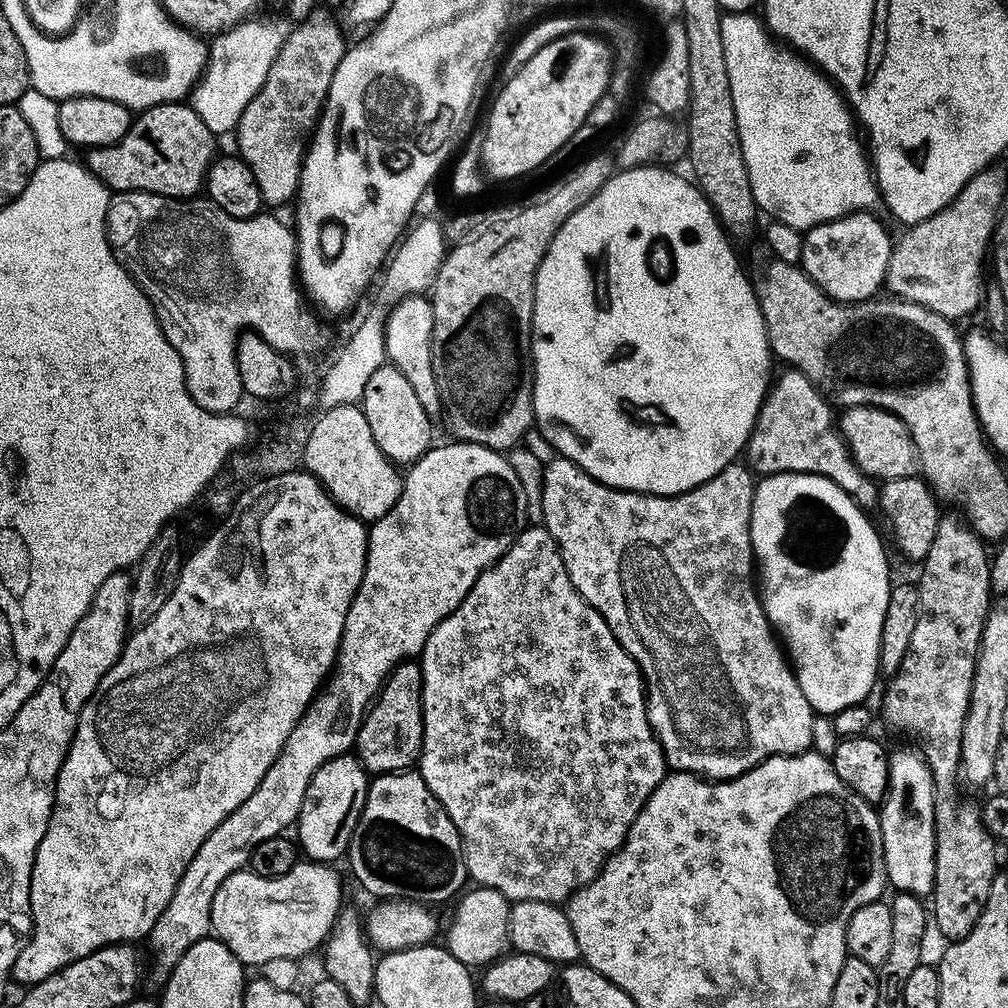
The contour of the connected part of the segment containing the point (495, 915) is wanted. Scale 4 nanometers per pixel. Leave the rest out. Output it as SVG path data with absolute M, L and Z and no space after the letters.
M476 886L473 889L473 892L465 891L455 901L456 909L452 912L448 933L442 940L450 954L459 962L464 963L468 969L480 970L493 964L509 951L508 909L510 901L493 888Z

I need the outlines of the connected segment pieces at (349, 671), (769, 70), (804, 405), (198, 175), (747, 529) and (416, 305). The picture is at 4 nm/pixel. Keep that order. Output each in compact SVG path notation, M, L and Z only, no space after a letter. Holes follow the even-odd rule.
M437 443L407 469L400 500L381 520L368 528L368 553L362 582L346 614L340 651L336 654L330 679L308 705L294 730L290 730L278 758L270 770L266 770L254 794L250 794L250 798L246 798L246 802L242 802L242 806L226 817L209 834L206 842L202 842L202 846L198 846L198 854L190 858L166 910L162 910L158 922L154 922L154 930L146 940L152 943L152 972L160 982L167 981L178 958L182 958L194 942L205 939L212 932L210 910L214 906L218 886L222 886L230 874L243 872L249 867L252 851L258 842L287 833L288 827L299 821L306 786L310 786L310 778L314 778L317 770L330 758L351 753L355 749L364 716L379 696L388 674L405 660L419 657L438 622L442 622L464 601L485 568L499 560L529 523L528 492L519 474L512 469L511 462L504 457L507 455L481 444L451 443Z
M752 12L724 14L720 17L720 25L740 149L757 209L761 213L769 212L772 220L781 220L786 222L786 226L801 230L837 220L852 212L875 209L875 204L881 203L880 189L876 187L869 153L861 143L857 121L844 93L815 64L777 43L759 15Z
M784 371L788 372L782 373L777 380L775 377L774 383L769 387L768 394L764 398L764 404L760 407L760 413L756 416L756 424L752 427L752 435L748 437L746 445L747 467L761 477L776 476L779 472L801 472L811 476L825 476L827 480L833 480L861 508L871 509L871 504L873 507L878 500L877 481L873 480L871 476L867 476L853 462L852 455L848 452L848 446L838 431L838 424L834 416L832 420L832 408L824 401L827 399L822 395L819 387L807 380L802 372Z
M169 102L167 104L155 104L153 108L145 108L133 119L132 124L126 130L124 137L115 144L107 144L106 146L98 146L97 148L87 149L86 156L86 167L89 172L93 172L103 184L108 187L113 193L117 192L153 192L159 196L169 196L175 200L187 200L195 197L196 191L205 187L208 178L208 167L212 165L214 157L217 155L216 152L217 137L213 135L213 132L209 130L206 124L203 122L199 114L196 113L192 106L189 106L184 102Z
M555 458L545 463L544 477L540 480L540 512L544 515L543 527L554 538L560 548L562 562L566 566L566 574L570 574L570 582L582 594L582 598L610 626L614 638L636 659L640 675L644 677L644 686L648 698L648 721L652 733L664 751L664 762L669 769L678 772L693 772L713 782L717 780L733 780L746 774L754 766L772 756L798 756L809 751L812 746L812 721L814 713L810 702L806 702L806 694L802 694L802 686L796 681L795 671L778 639L773 627L768 623L768 615L758 595L758 588L752 585L754 576L754 557L752 554L752 493L754 476L743 463L727 464L721 472L714 474L697 488L688 492L680 492L677 496L654 496L646 492L626 492L623 488L612 488L586 474L573 460Z
M423 295L405 296L395 305L392 320L384 325L384 341L388 351L387 359L398 370L402 370L414 394L418 394L418 402L426 410L426 414L433 418L442 412L440 392L436 389L436 375L432 361L432 331L434 330L434 314L432 301ZM397 307L397 308L396 308Z

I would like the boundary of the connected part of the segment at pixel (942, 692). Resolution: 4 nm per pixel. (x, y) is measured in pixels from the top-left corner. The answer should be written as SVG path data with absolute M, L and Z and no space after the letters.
M941 515L938 522L938 530L934 530L934 542L930 542L930 550L926 550L924 559L919 565L920 580L918 579L918 587L920 589L920 607L918 608L918 623L914 625L914 634L910 638L910 646L906 650L906 658L902 658L902 666L898 666L898 670L887 681L888 689L884 692L884 720L896 732L905 732L911 743L915 745L921 756L928 763L928 769L932 775L932 781L936 787L936 865L934 866L934 886L932 887L932 895L930 897L930 912L934 917L934 928L937 928L942 935L945 936L945 941L961 940L966 938L966 934L970 934L970 930L974 930L974 926L978 922L978 914L982 914L982 906L986 906L986 898L990 898L990 882L994 882L994 878L998 875L996 868L996 848L998 842L986 830L986 826L980 817L980 808L977 805L967 804L960 797L960 792L956 789L956 784L960 780L960 755L962 754L962 726L966 722L966 714L970 706L970 690L972 689L972 679L974 678L974 670L976 669L976 656L980 653L980 643L982 642L982 630L988 621L988 613L990 605L994 600L992 591L992 583L990 582L990 552L986 549L985 541L977 536L973 528L969 528L967 523L959 515L948 516Z

